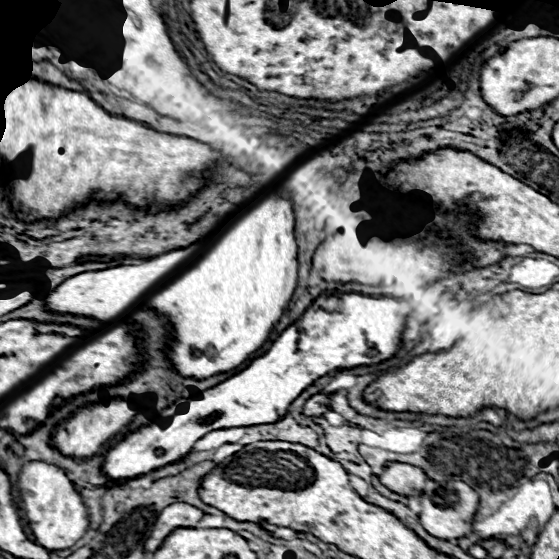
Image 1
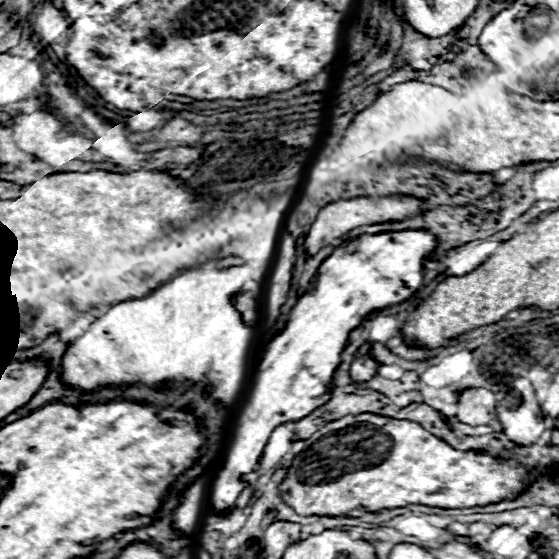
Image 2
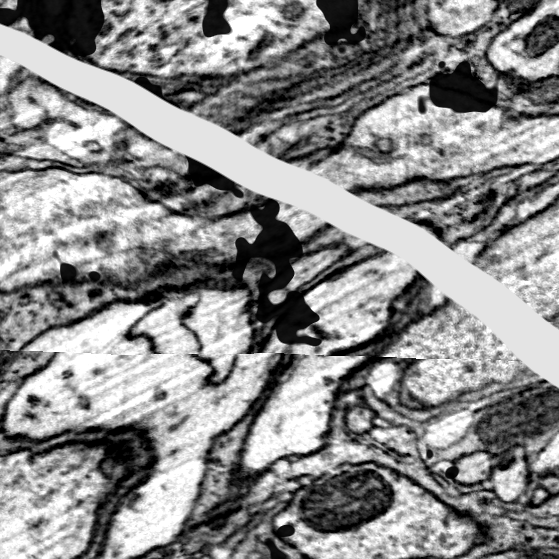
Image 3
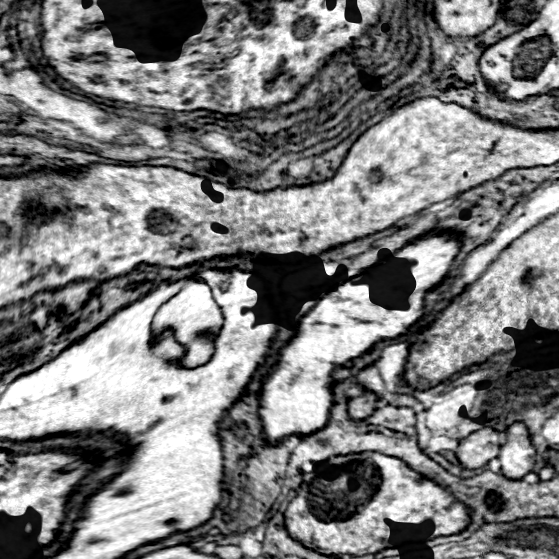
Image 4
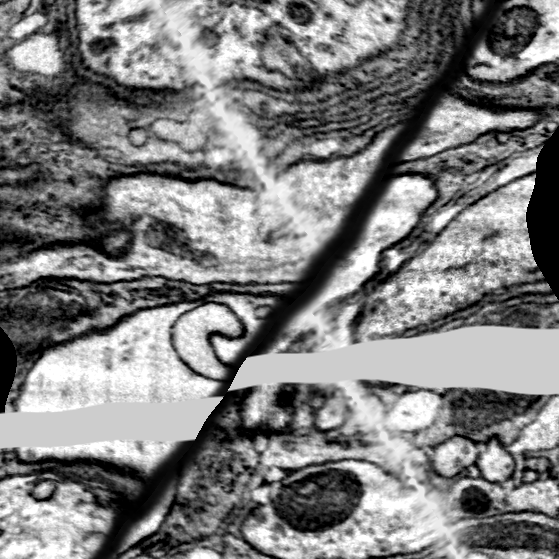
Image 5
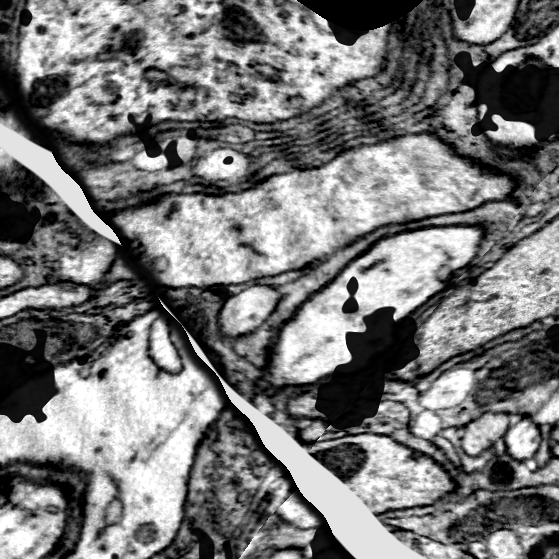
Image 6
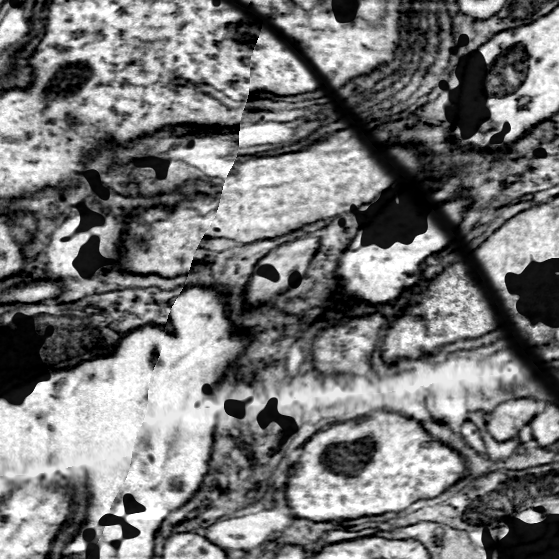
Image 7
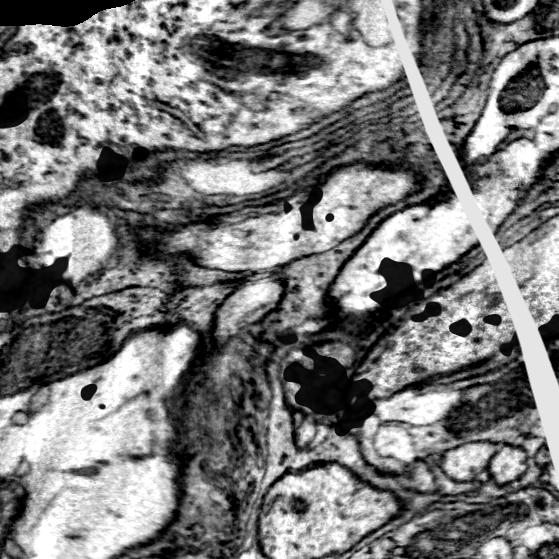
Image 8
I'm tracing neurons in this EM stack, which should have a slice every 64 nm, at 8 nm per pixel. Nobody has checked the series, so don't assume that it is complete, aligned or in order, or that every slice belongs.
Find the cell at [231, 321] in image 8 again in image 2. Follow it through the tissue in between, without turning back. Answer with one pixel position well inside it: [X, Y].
[333, 222]

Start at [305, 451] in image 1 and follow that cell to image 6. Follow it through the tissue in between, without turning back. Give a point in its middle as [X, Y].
[354, 476]

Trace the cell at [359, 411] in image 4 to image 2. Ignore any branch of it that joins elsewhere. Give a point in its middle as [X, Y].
[364, 368]

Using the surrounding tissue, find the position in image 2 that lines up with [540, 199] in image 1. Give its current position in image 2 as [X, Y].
[520, 101]

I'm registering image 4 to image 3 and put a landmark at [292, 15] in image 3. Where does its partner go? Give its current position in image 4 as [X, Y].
[305, 31]

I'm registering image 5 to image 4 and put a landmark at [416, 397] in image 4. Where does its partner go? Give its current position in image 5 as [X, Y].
[376, 391]

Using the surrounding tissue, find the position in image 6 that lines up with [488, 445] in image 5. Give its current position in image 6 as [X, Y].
[518, 411]

